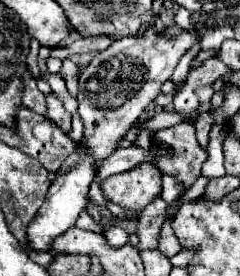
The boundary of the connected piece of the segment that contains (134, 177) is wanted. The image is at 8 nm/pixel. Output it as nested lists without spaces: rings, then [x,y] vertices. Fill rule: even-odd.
[[[140,164],[130,172],[114,174],[100,182],[106,200],[126,208],[142,210],[162,192],[162,174],[152,164]]]

